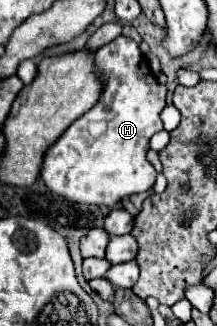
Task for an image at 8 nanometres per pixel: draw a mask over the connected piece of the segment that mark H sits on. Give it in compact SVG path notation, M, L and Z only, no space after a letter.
M128 37L110 41L94 57L104 73L102 97L46 151L40 175L50 191L68 201L114 207L122 197L154 187L158 173L146 159L146 153L150 149L150 137L162 129L160 113L166 107L166 85L158 83L138 43Z

